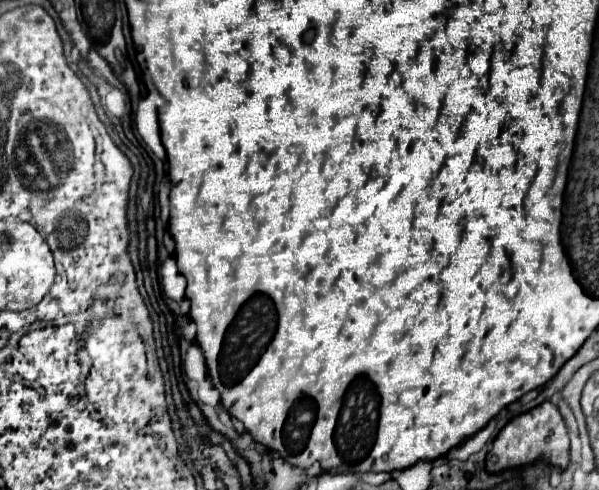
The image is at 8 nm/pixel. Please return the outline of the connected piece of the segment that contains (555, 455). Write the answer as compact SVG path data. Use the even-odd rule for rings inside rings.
M544 401L542 405L530 409L528 413L516 415L512 421L508 421L502 427L502 431L492 443L492 449L486 455L486 469L490 473L498 473L508 467L532 463L534 459L540 459L540 457L564 469L568 465L568 449L570 449L570 441L568 441L566 425L560 411L552 401ZM516 451L522 451L522 453L516 453Z

